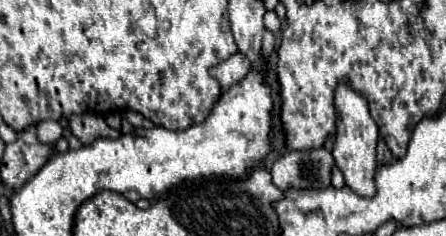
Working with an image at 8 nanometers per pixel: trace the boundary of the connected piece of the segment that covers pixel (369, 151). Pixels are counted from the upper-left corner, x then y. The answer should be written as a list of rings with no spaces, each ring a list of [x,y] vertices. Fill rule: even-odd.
[[[340,82],[340,86],[336,88],[336,112],[338,112],[338,120],[336,120],[338,132],[336,132],[336,142],[334,142],[334,150],[332,150],[336,166],[344,174],[344,182],[348,188],[352,188],[360,196],[372,198],[376,194],[374,174],[378,168],[378,164],[376,164],[378,126],[368,112],[366,100],[360,94],[354,94],[354,90],[350,90],[346,86],[346,82]]]

